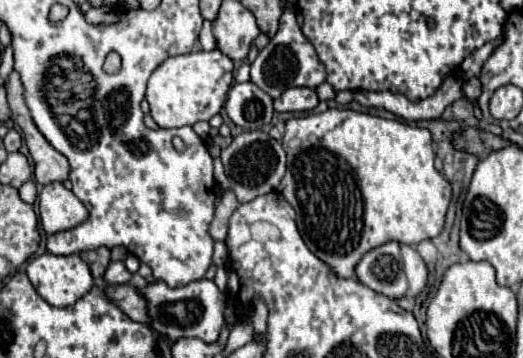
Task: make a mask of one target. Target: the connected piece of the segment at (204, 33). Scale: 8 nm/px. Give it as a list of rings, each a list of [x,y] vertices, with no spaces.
[[[204,21],[204,27],[200,31],[200,43],[202,43],[202,49],[204,51],[212,51],[214,49],[214,43],[216,43],[216,37],[212,33],[212,23],[210,21]]]

